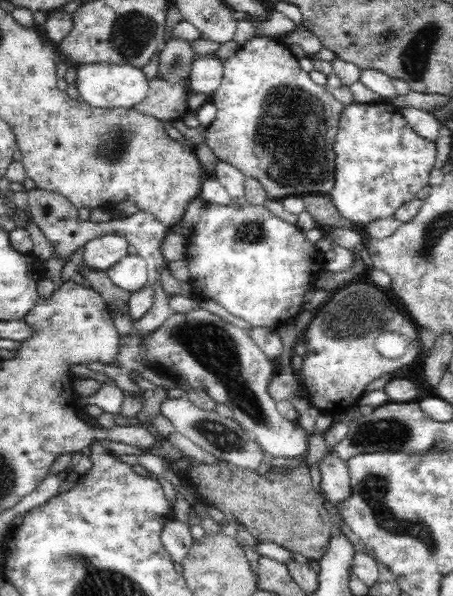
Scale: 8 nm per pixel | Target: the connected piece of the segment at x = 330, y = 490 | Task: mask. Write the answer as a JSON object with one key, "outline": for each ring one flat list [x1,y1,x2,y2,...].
{"outline":[[333,450,319,460,321,472,320,485,324,497,333,504,345,501,351,495,350,476,347,463,343,462]]}

